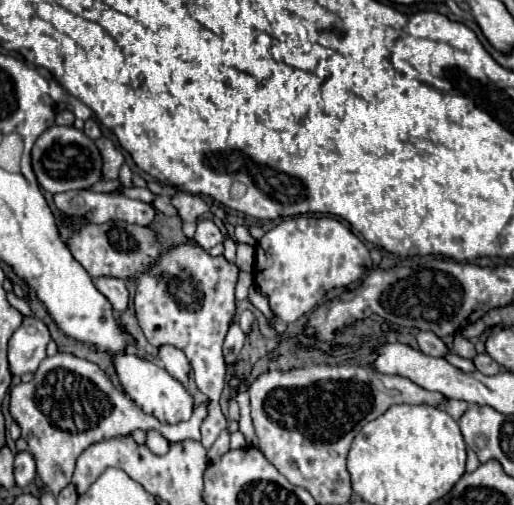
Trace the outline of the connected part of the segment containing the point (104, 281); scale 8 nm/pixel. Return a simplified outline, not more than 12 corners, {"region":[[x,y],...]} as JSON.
{"region":[[99,277],[95,287],[111,301],[117,315],[127,309],[123,279]]}

